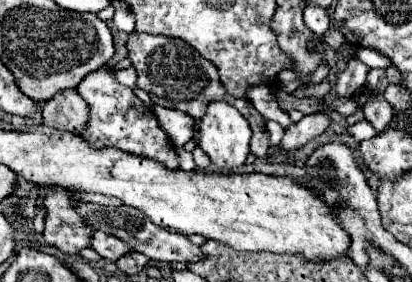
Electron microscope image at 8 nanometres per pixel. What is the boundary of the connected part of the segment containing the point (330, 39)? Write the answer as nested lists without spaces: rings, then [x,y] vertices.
[[[336,29],[328,31],[328,33],[324,35],[324,41],[326,41],[326,43],[332,47],[332,49],[338,49],[338,47],[346,45],[346,39],[344,39],[344,35],[342,35],[340,31],[336,31]]]

